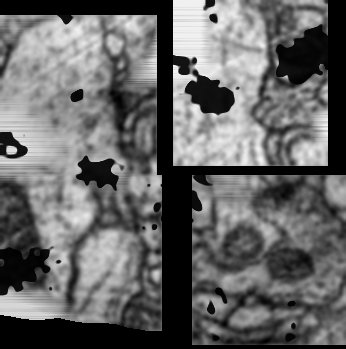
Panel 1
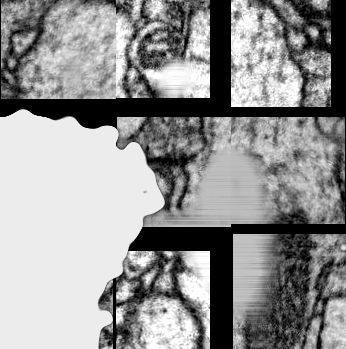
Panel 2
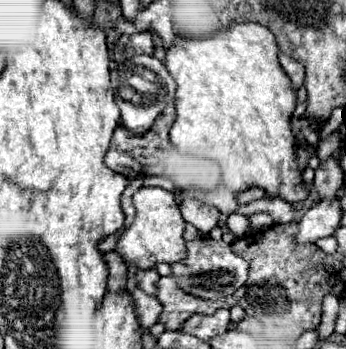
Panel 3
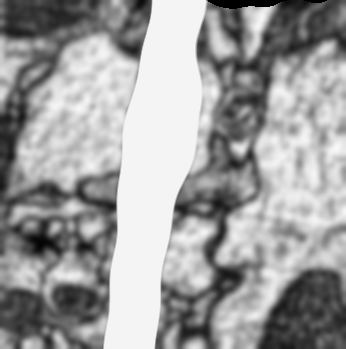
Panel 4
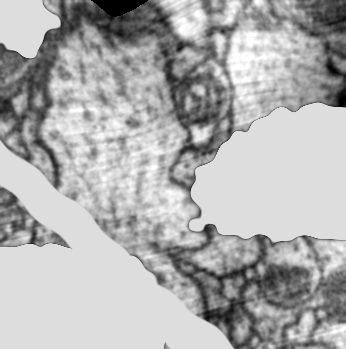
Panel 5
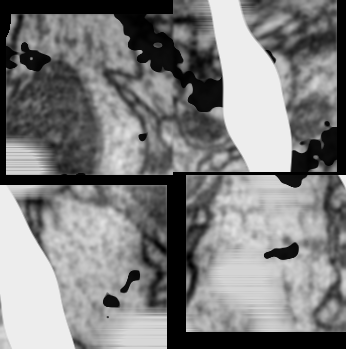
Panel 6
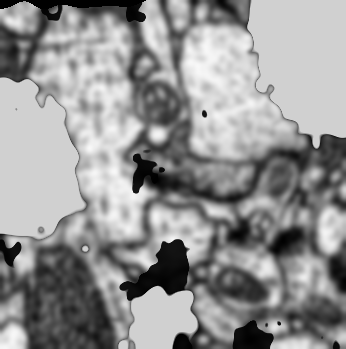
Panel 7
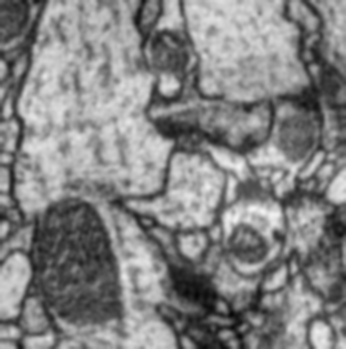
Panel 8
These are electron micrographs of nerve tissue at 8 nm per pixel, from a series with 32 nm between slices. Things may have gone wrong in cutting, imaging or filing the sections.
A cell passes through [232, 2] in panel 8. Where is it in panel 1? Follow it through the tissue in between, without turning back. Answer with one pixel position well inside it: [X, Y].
[56, 79]

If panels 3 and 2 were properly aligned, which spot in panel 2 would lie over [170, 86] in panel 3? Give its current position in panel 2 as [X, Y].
[134, 49]

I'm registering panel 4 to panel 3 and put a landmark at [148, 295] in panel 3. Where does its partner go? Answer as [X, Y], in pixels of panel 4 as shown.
[168, 323]

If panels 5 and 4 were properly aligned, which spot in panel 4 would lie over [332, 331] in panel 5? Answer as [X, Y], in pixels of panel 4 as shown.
[35, 346]

